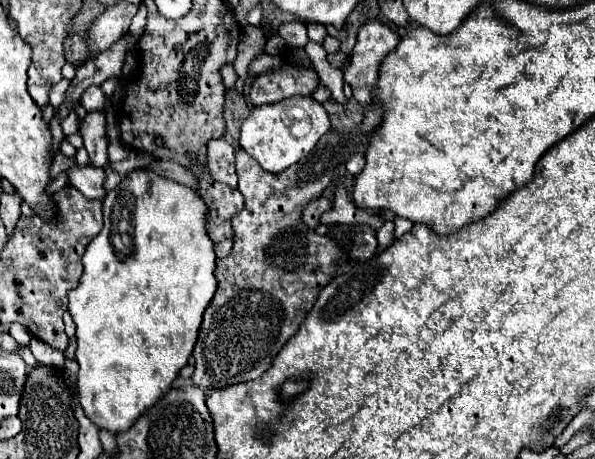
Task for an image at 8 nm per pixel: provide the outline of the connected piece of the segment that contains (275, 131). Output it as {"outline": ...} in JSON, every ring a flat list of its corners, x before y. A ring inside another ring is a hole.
{"outline":[[293,96,289,100,253,108,241,126,241,148,253,156,263,170,283,172,305,158,315,148,319,138,329,130,329,126,329,116,317,100],[283,114,289,114,289,124,285,122]]}

